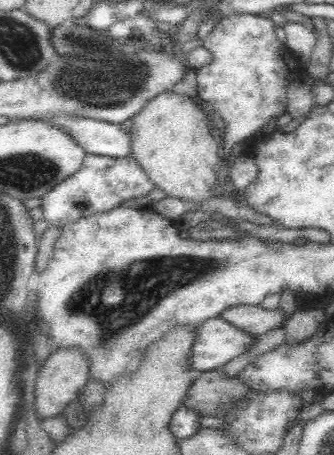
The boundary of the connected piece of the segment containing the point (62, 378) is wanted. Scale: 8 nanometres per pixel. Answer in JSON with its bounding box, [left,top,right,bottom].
[34,349,90,419]

